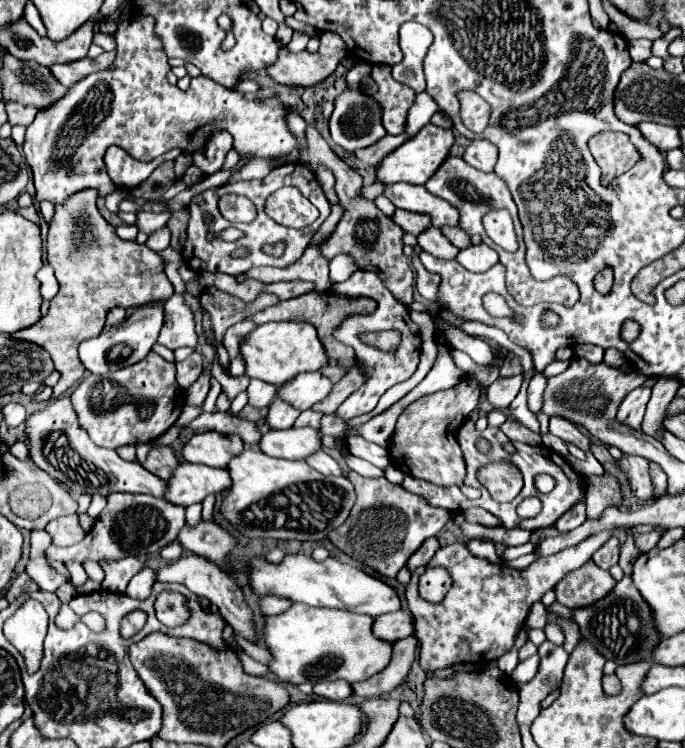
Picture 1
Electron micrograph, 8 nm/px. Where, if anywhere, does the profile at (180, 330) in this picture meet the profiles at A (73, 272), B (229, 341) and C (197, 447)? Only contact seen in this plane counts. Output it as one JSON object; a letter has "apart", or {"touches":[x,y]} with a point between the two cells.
{"A":{"touches":[169,297]},"B":"apart","C":"apart"}

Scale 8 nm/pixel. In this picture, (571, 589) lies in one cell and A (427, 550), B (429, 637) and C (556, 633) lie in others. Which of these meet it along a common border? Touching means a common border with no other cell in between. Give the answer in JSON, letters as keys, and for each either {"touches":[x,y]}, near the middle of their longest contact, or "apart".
{"A":"apart","B":{"touches":[571,571]},"C":"apart"}

